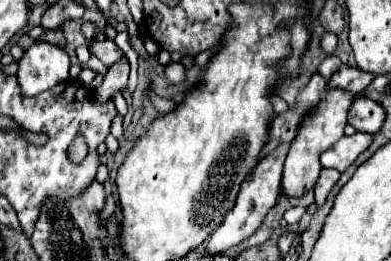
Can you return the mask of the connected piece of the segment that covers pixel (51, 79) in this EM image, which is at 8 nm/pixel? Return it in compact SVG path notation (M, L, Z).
M36 41L18 61L18 85L24 97L36 97L42 91L68 79L70 59L64 49L52 43Z

